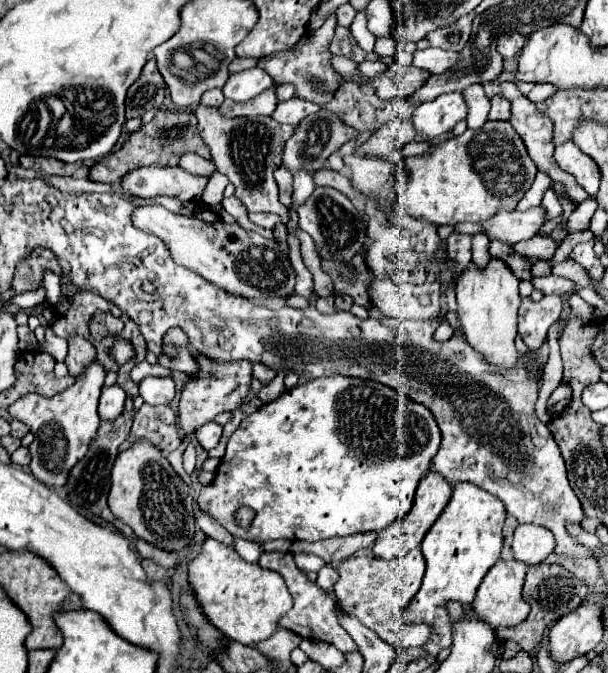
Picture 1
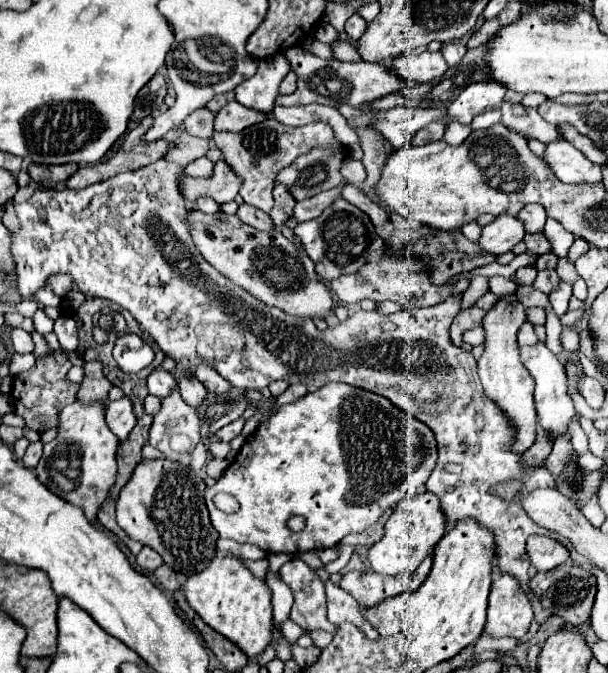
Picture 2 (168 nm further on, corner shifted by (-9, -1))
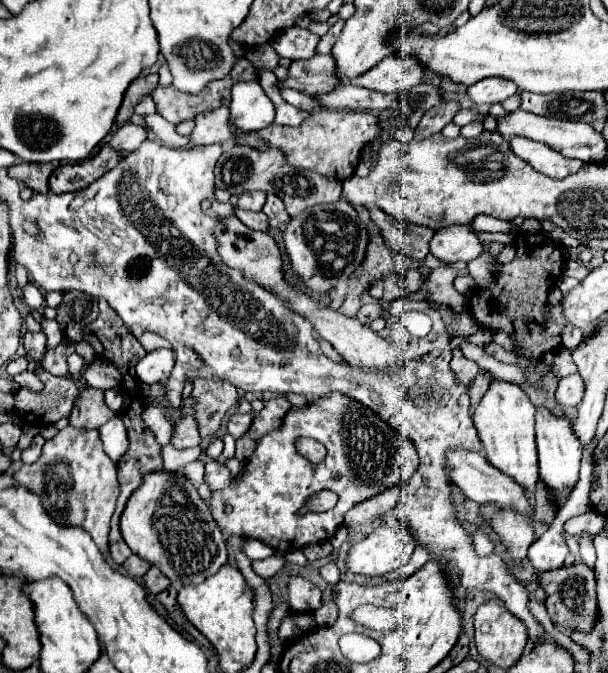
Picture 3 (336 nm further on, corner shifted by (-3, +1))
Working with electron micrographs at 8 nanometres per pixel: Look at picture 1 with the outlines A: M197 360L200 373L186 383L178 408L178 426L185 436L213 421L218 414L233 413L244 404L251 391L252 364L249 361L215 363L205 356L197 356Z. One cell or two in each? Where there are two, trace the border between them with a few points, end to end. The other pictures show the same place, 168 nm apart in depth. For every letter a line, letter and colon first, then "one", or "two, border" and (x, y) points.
A: one

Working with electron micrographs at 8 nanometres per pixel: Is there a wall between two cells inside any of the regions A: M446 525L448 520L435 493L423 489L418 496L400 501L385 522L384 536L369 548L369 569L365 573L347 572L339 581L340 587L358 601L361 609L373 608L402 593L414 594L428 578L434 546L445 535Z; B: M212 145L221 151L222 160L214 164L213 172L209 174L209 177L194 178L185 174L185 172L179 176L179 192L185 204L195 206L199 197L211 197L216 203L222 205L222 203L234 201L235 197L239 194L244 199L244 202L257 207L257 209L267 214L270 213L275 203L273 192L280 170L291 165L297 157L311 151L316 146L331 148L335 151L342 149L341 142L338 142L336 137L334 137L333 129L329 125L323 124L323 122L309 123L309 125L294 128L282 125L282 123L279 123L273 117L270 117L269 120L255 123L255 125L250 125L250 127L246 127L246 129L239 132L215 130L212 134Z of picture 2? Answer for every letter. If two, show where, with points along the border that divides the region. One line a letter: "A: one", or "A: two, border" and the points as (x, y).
A: two, border (431, 555), (428, 555), (413, 570), (398, 574), (382, 574), (369, 569)
B: two, border (222, 158), (240, 180), (239, 193)

